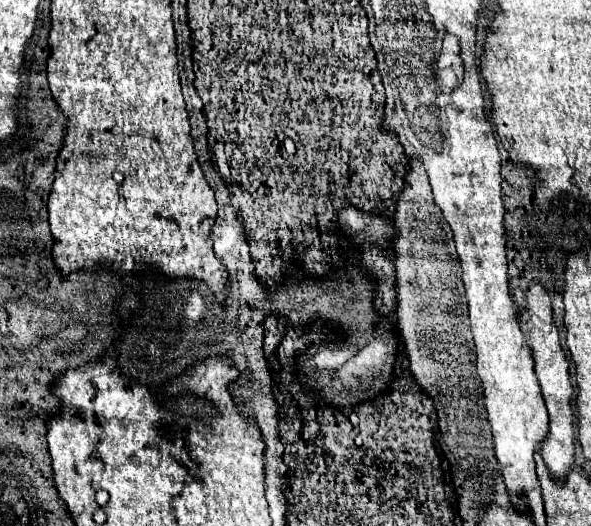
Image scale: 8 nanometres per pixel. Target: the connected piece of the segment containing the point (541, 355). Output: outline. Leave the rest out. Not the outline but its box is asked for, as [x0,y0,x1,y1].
[525,282,575,484]

